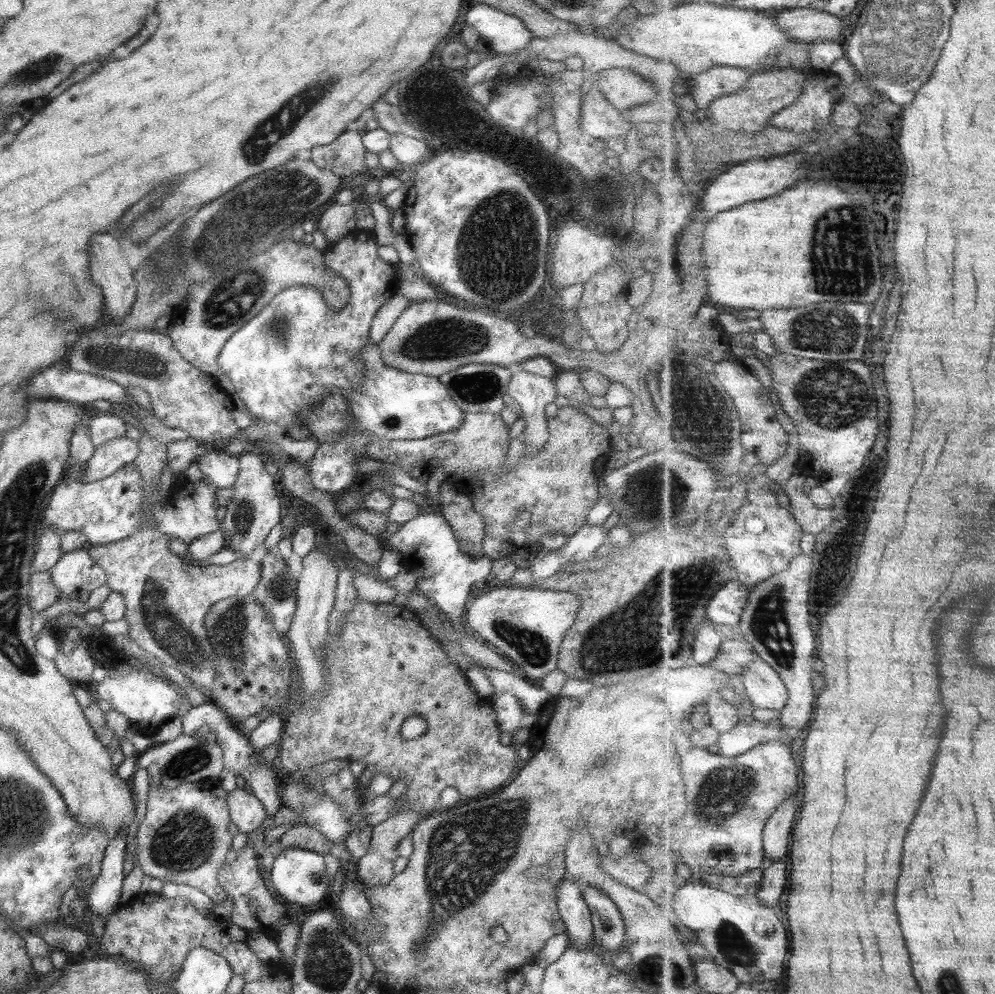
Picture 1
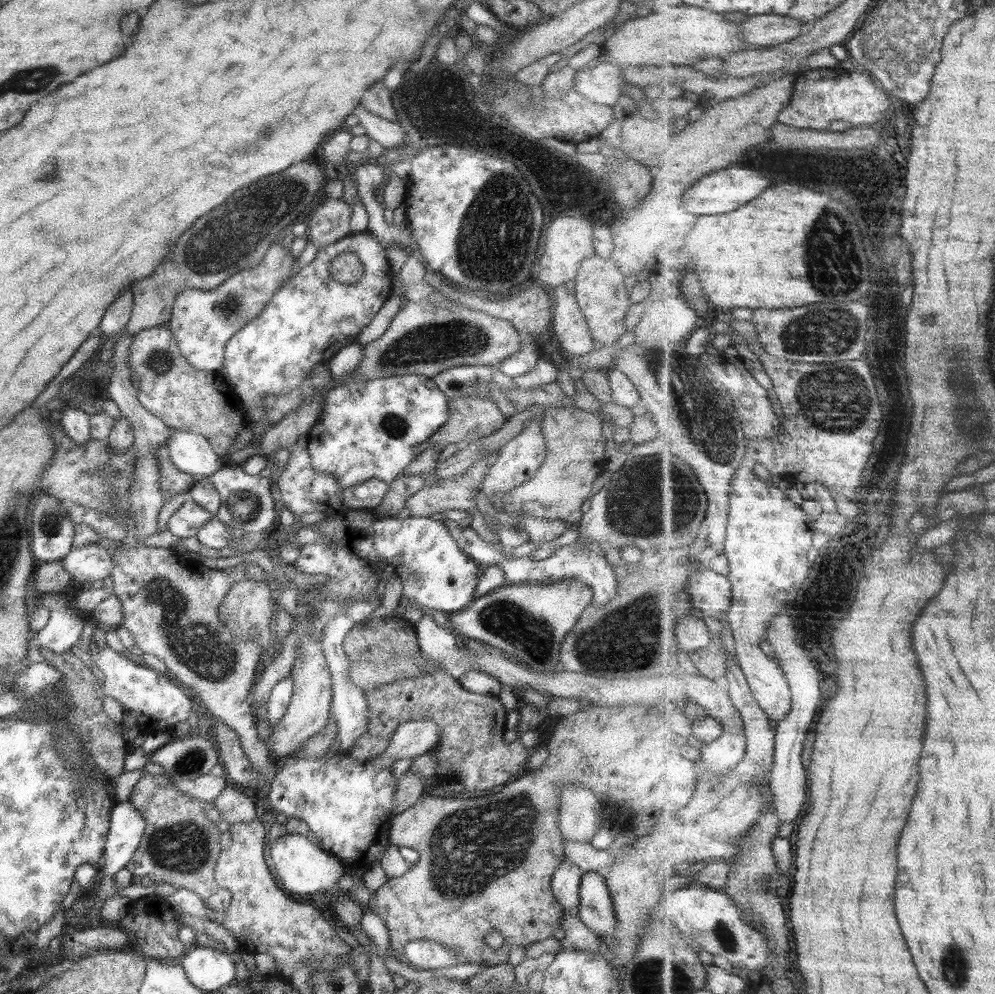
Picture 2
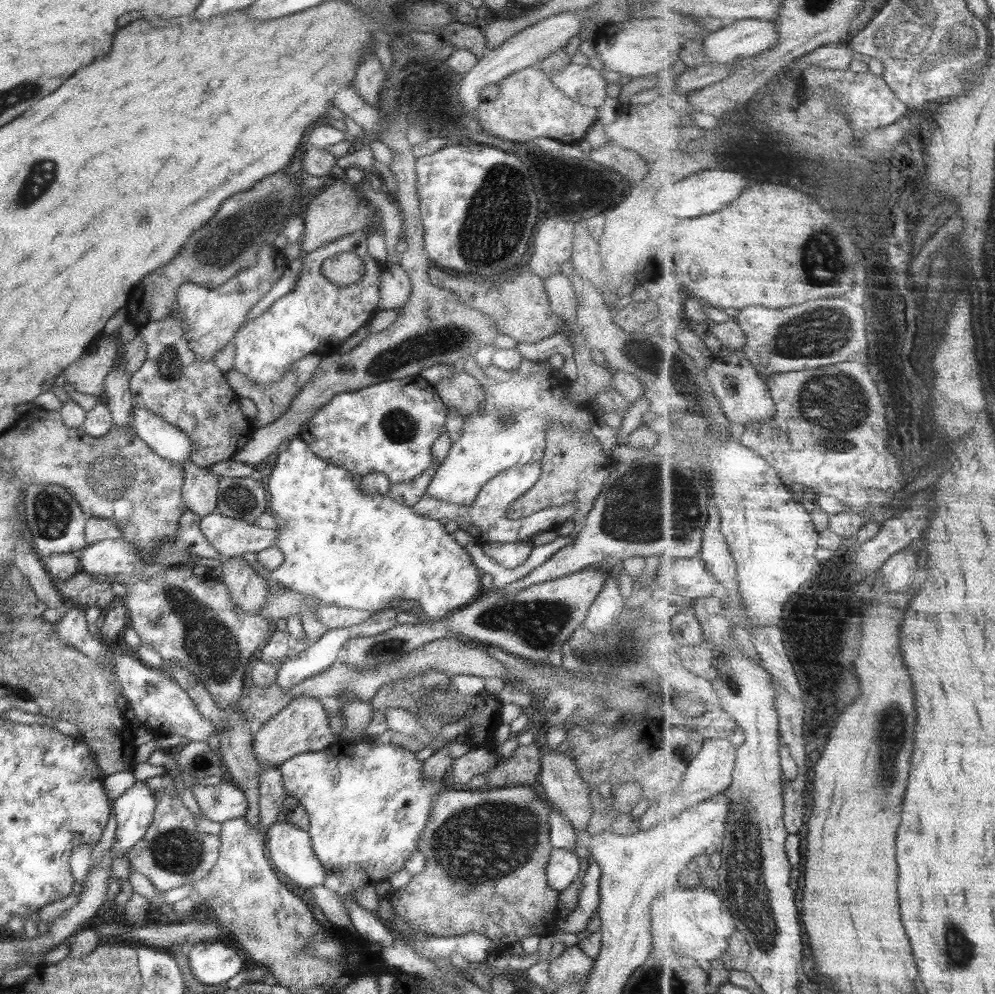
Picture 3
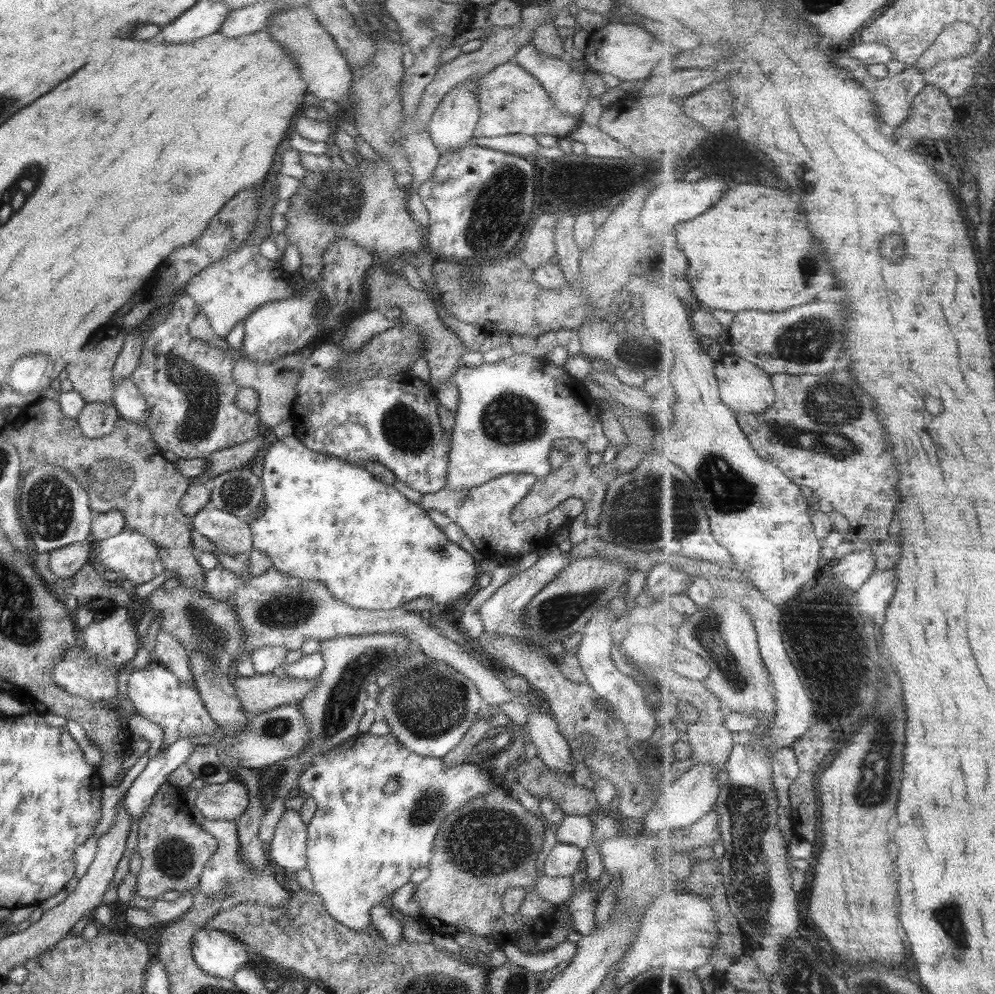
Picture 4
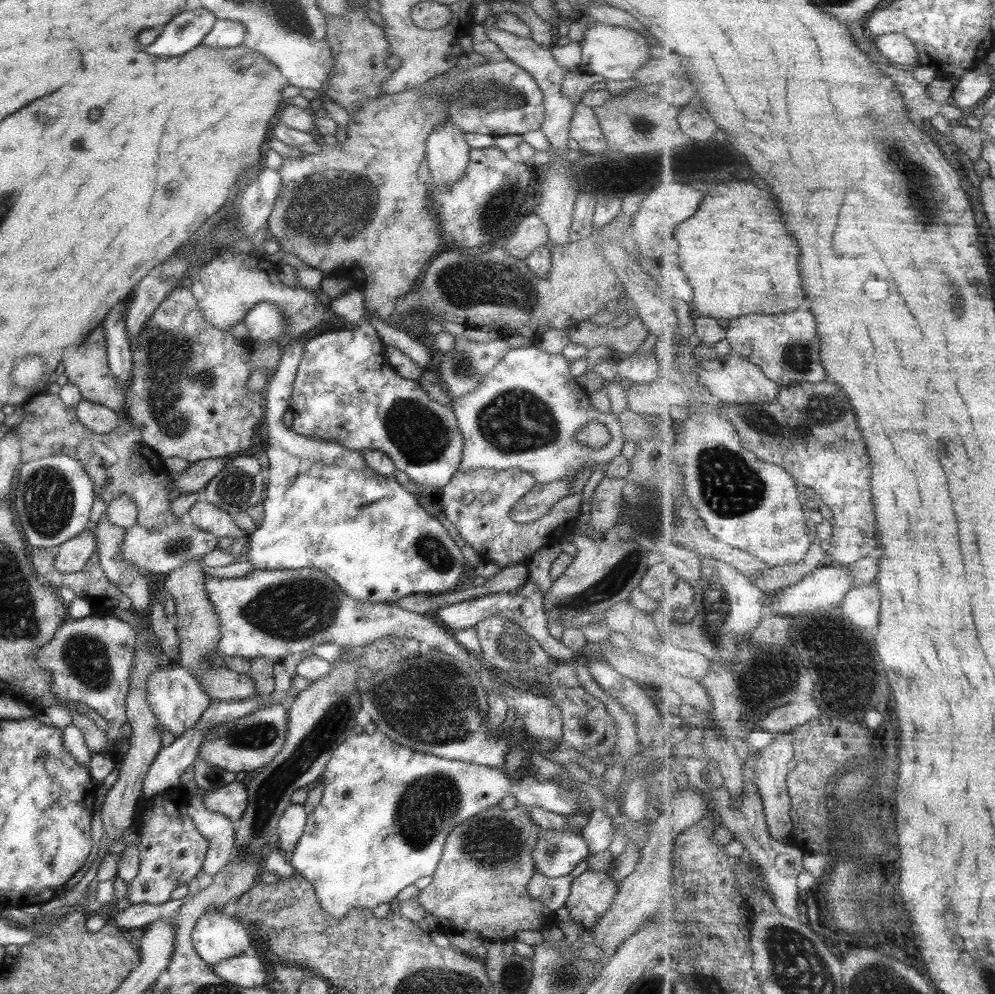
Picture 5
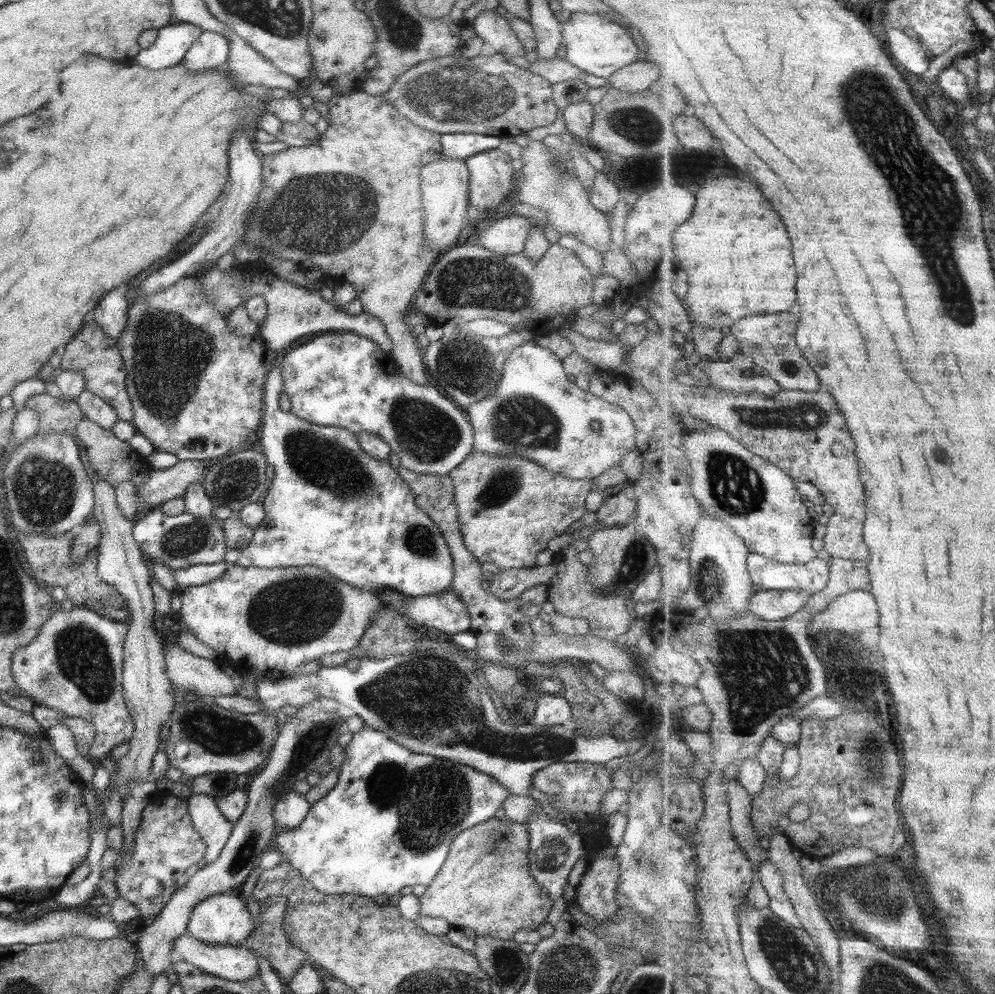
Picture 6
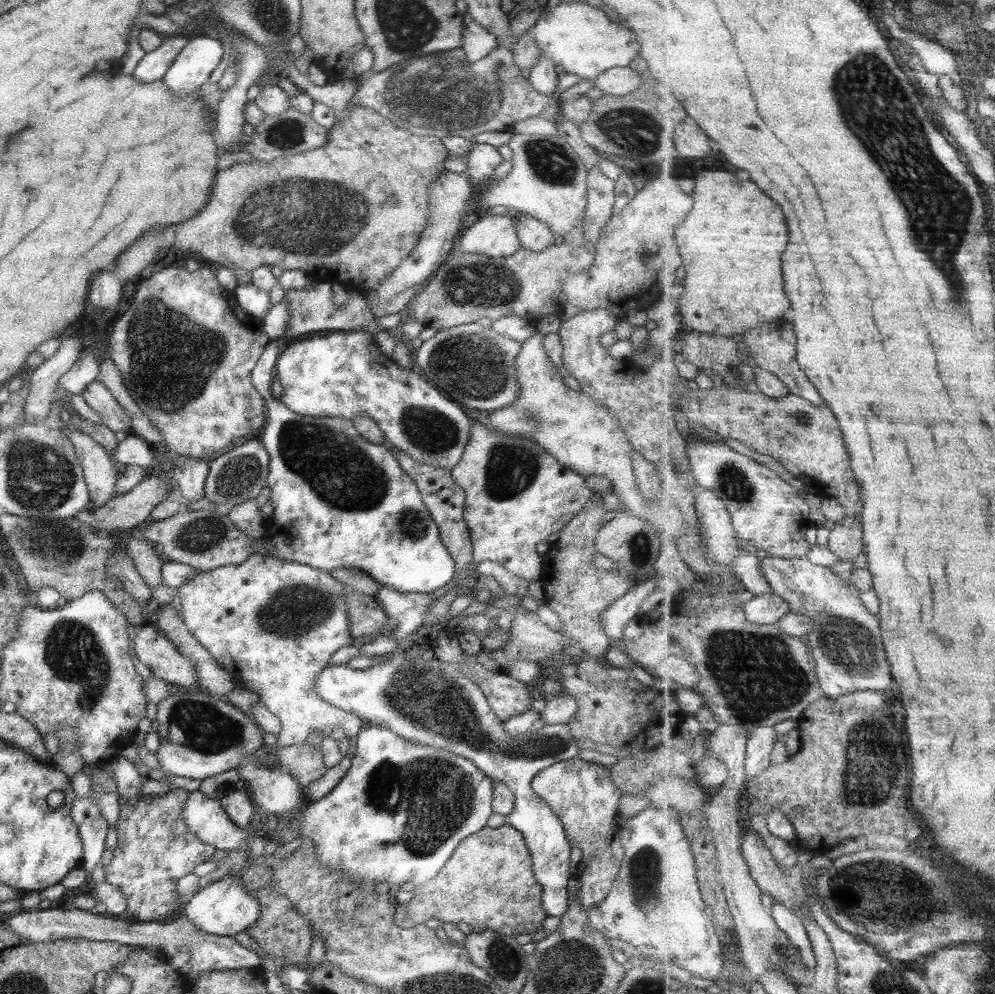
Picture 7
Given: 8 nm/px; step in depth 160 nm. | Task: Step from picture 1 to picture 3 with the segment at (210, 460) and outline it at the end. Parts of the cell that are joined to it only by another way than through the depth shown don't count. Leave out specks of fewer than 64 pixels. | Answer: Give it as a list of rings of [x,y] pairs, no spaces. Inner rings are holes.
[[[133,405],[130,425],[133,432],[163,460],[179,465],[189,461],[194,451],[189,437],[146,408]]]

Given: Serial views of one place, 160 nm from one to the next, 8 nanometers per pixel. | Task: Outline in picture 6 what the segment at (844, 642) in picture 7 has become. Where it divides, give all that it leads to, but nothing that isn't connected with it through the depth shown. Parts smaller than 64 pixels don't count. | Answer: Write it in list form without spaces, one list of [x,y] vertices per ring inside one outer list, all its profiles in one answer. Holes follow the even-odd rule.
[[[750,553],[747,562],[756,592],[807,589],[815,594],[830,583],[830,564],[821,558],[807,564],[783,564],[769,557]]]

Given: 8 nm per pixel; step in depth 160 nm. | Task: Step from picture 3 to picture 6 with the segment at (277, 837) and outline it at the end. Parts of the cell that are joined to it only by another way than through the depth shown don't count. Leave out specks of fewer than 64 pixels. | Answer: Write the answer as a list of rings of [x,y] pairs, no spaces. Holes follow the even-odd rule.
[[[290,789],[276,802],[273,809],[273,818],[277,830],[293,830],[303,820],[309,807],[310,804],[305,800],[304,795],[297,794],[293,789]]]

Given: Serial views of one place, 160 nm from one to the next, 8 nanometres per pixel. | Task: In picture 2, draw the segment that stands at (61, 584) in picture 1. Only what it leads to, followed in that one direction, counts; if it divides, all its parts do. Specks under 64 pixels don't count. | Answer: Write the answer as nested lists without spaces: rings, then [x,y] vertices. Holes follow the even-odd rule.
[[[95,544],[71,549],[59,561],[71,577],[72,590],[88,587],[95,580],[107,578],[113,568],[108,550]]]

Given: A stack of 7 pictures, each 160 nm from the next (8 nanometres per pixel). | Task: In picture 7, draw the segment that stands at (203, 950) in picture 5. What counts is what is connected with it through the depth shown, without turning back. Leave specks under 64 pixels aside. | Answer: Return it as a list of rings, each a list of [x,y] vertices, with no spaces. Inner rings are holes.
[[[240,876],[214,880],[200,888],[182,906],[180,915],[185,917],[198,931],[215,936],[231,936],[249,928],[259,914],[259,903],[242,887]]]

